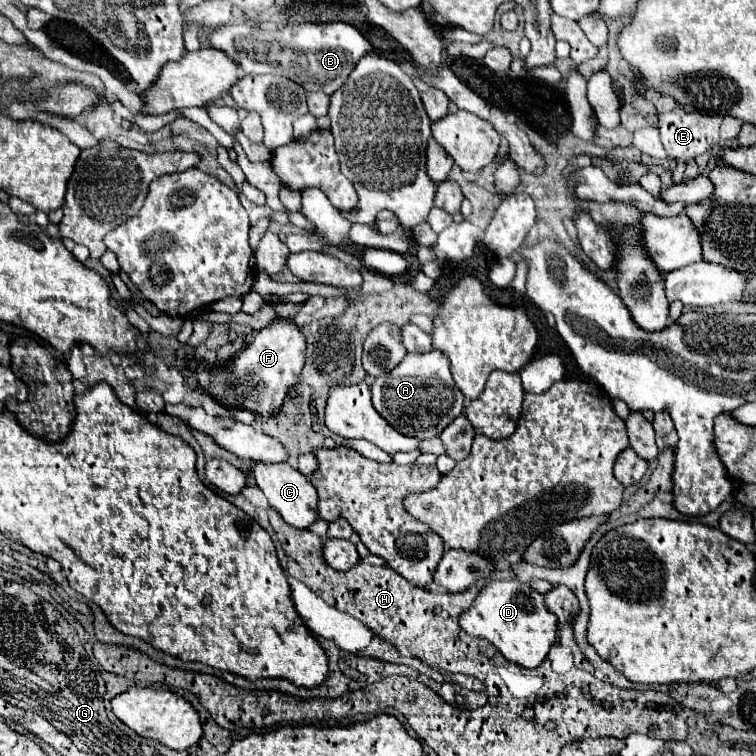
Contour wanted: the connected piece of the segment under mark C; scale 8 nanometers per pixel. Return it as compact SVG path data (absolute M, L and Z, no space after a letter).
M253 462L253 476L255 476L255 484L267 496L269 504L283 516L283 520L287 520L287 524L295 528L309 528L317 520L317 492L313 484L289 462L281 462L281 464Z

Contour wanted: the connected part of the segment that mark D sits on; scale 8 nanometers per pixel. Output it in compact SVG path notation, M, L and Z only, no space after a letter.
M493 580L483 586L473 604L461 612L459 626L469 636L491 642L509 662L525 668L537 668L547 658L557 634L557 618L547 612L543 596L519 580Z

